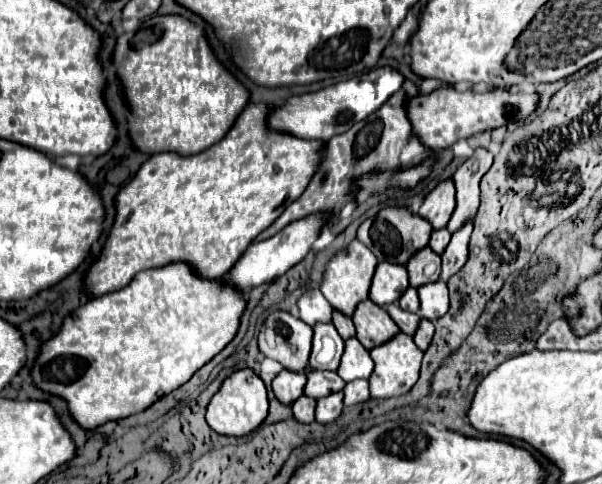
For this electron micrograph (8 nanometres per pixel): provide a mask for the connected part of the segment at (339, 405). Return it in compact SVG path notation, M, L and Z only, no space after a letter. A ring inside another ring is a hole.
M329 394L321 400L317 400L317 412L315 412L315 420L321 424L329 424L335 422L343 412L343 394Z

